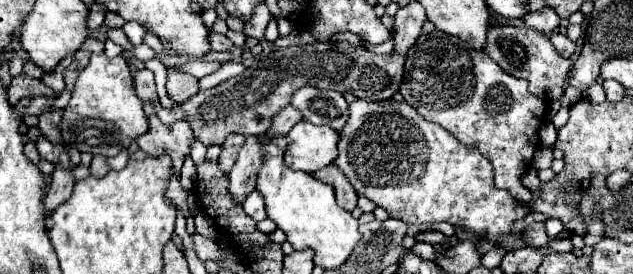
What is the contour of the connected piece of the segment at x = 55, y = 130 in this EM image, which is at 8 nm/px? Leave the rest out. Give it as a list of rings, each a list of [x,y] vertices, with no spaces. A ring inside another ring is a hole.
[[[62,109],[58,111],[46,111],[44,115],[40,115],[40,131],[44,137],[48,137],[48,141],[52,143],[62,143],[62,135],[60,135],[60,117],[62,117]]]

